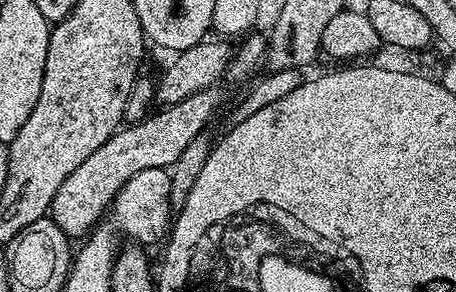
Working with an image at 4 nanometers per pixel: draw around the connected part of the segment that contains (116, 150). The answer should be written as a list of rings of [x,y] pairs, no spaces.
[[[220,88],[204,89],[183,103],[175,103],[150,112],[144,121],[137,125],[125,125],[85,160],[75,167],[63,187],[55,191],[51,219],[71,239],[81,239],[93,232],[98,223],[110,210],[119,191],[139,171],[148,169],[169,169],[179,159],[179,155],[190,146],[191,139],[210,128],[209,120],[221,105]]]

